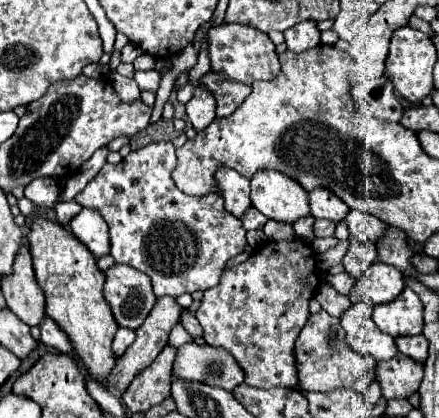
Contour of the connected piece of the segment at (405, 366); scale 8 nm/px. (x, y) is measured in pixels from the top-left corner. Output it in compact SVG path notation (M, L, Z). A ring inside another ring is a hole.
M396 354L392 360L378 362L376 380L382 388L382 398L408 400L410 394L418 392L418 384L422 382L422 370L422 364L416 364L402 354Z

